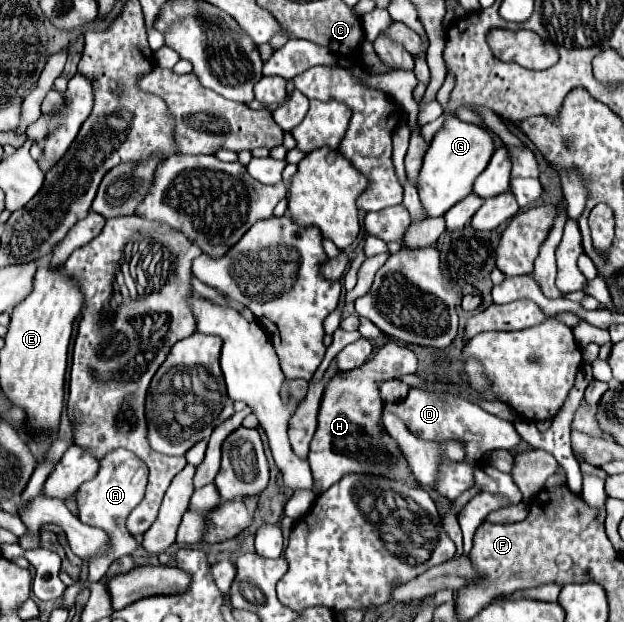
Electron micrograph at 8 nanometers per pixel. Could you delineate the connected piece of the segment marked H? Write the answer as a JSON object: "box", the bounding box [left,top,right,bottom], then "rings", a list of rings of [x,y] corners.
{"box":[308,341,420,495],"rings":[[[388,341],[362,367],[356,367],[346,373],[338,371],[326,383],[318,411],[318,427],[308,453],[318,495],[350,473],[372,473],[378,477],[406,483],[408,487],[420,487],[398,441],[390,437],[382,425],[384,401],[380,397],[380,383],[416,373],[416,367],[418,359],[412,349]]]}

